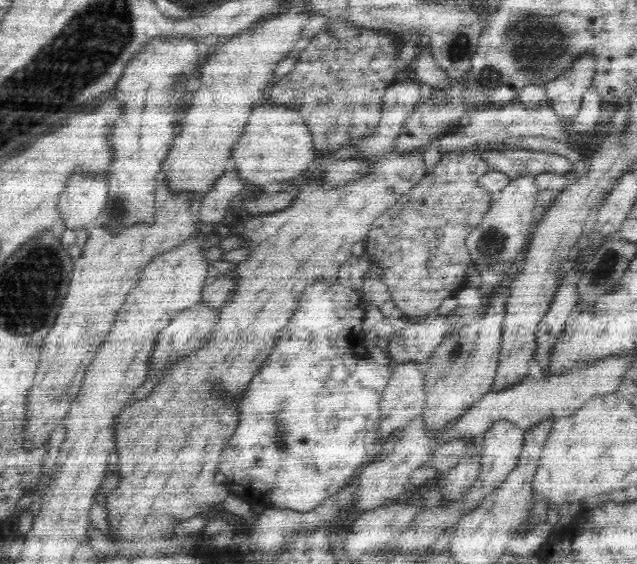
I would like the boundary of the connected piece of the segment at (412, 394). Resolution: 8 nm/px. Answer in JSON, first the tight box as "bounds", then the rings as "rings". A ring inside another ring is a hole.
{"bounds":[381,363,425,437],"rings":[[[397,363],[386,389],[381,393],[381,437],[401,430],[408,421],[422,416],[425,405],[424,366]]]}

